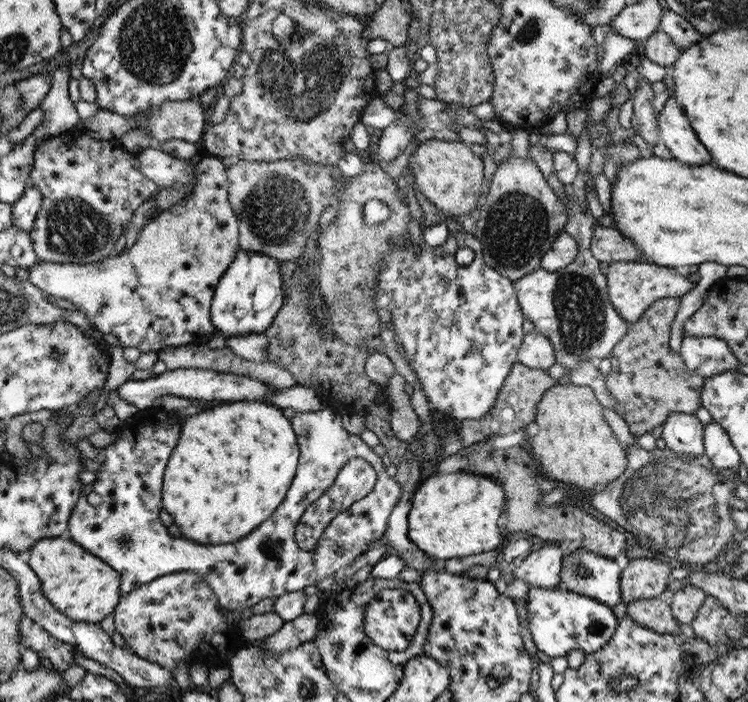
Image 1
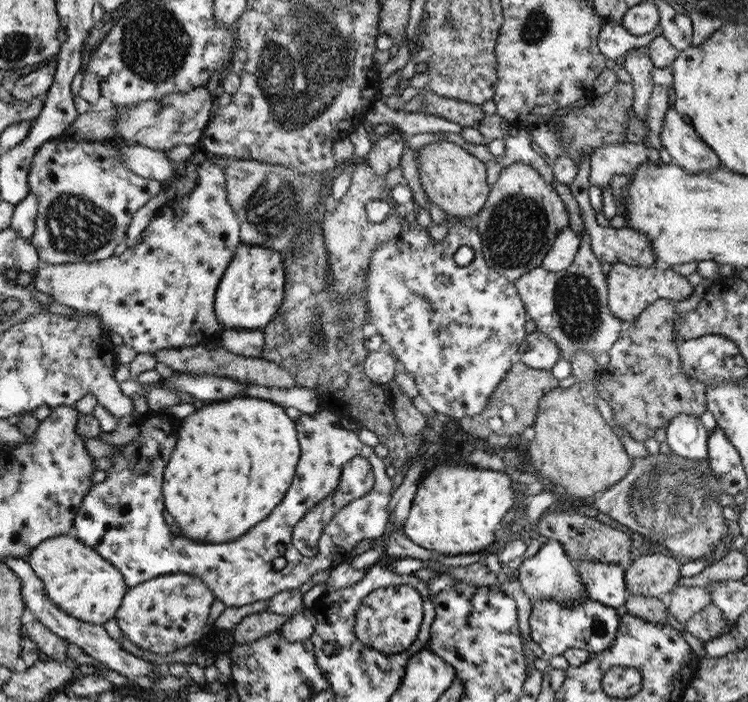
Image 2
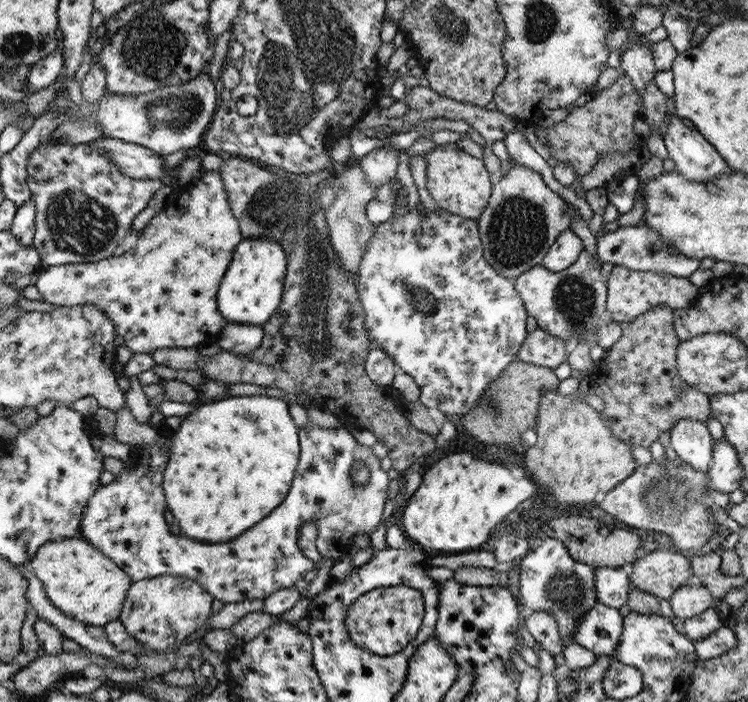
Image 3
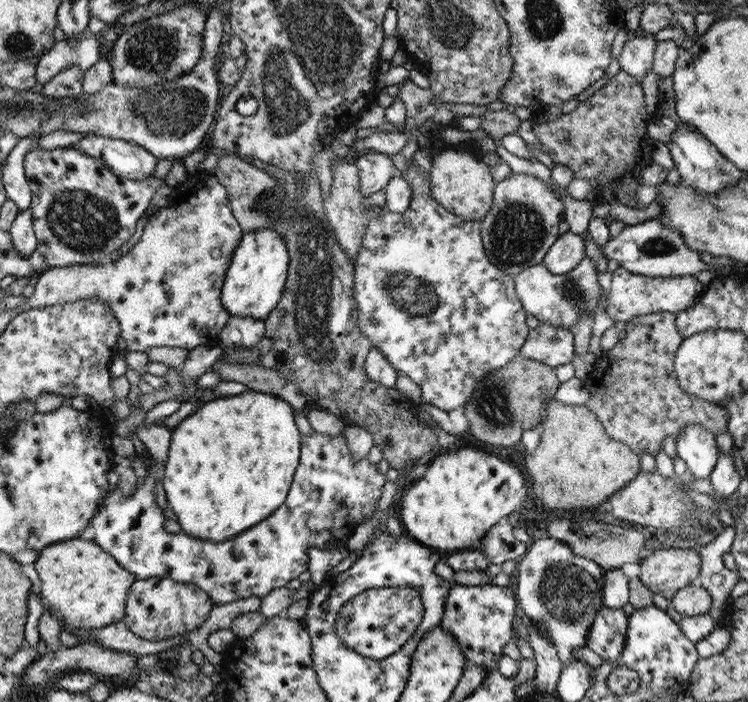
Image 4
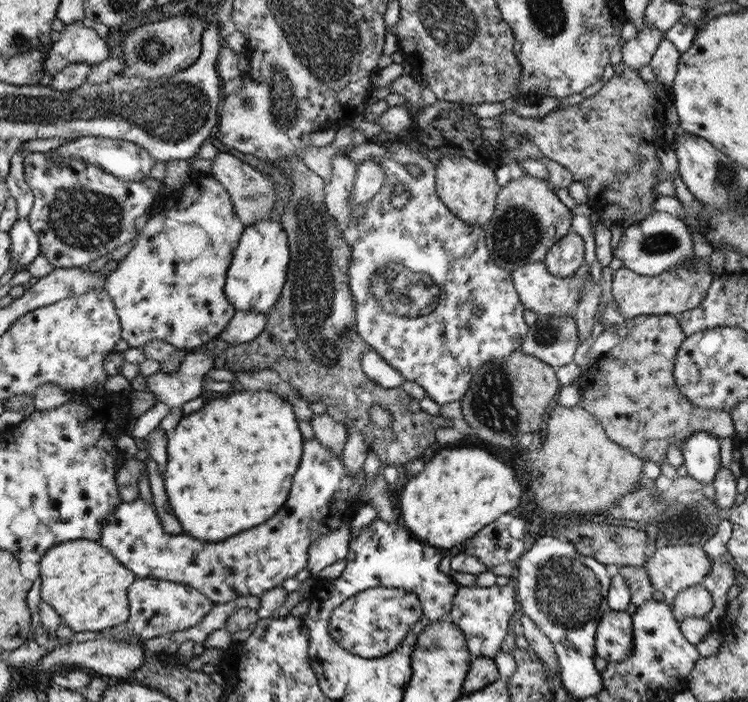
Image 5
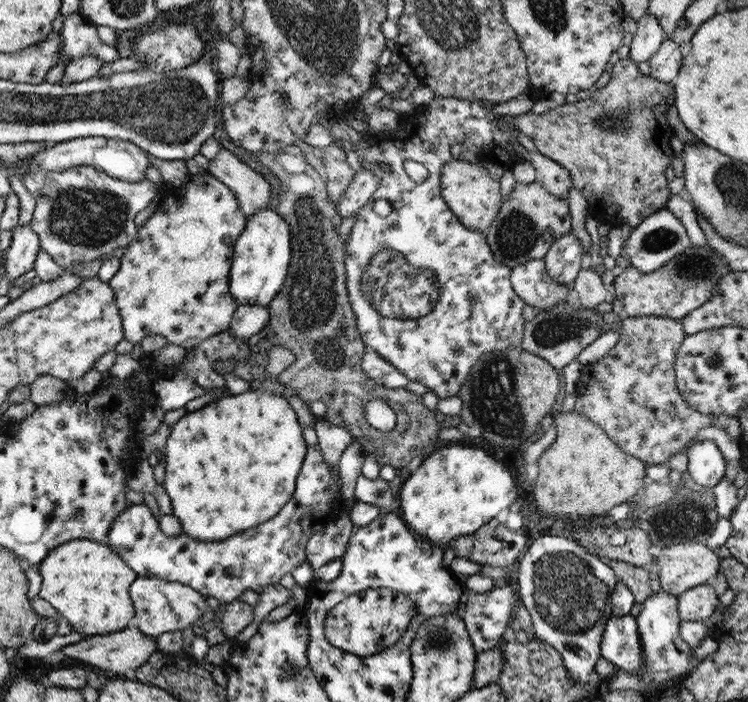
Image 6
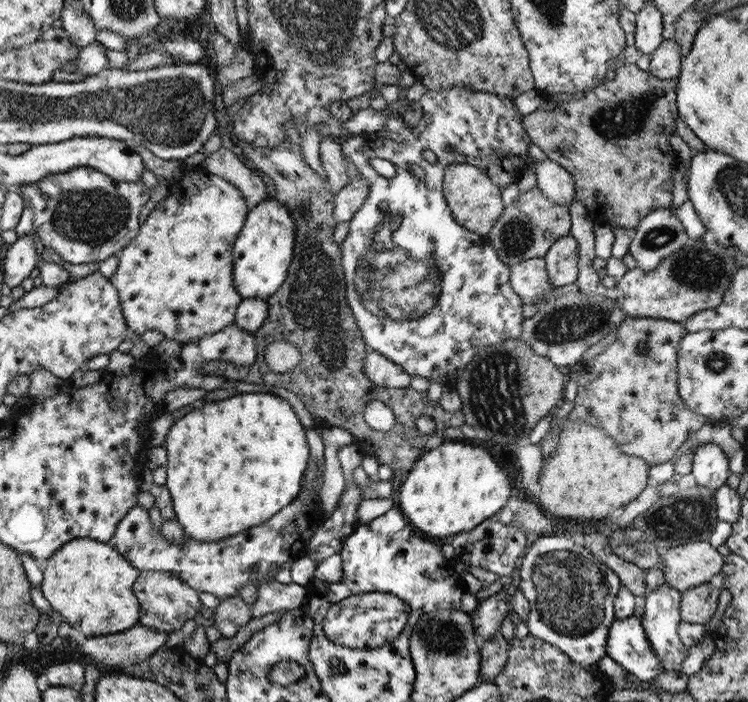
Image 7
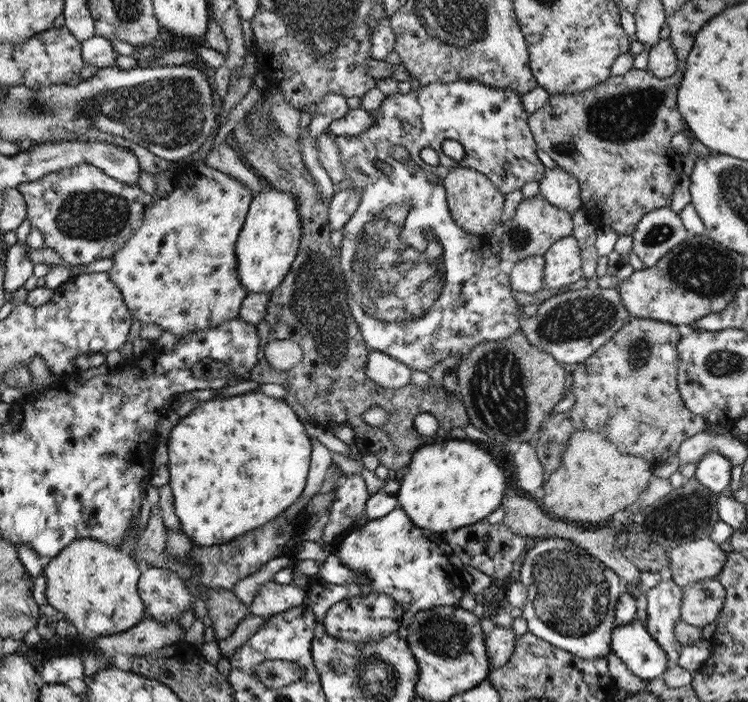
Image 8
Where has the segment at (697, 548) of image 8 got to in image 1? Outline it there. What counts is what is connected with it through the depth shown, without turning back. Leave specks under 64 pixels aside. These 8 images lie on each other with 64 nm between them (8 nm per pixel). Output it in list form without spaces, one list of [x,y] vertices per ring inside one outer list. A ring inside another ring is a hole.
[[[654,557],[630,560],[628,566],[621,570],[622,603],[628,606],[634,601],[661,595],[672,581],[670,574],[675,566]]]

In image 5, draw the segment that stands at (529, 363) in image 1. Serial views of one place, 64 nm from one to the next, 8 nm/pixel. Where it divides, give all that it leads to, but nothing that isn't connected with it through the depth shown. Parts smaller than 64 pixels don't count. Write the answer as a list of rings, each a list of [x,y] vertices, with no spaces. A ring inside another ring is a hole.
[[[538,316],[536,323],[529,327],[520,350],[555,369],[572,362],[576,348],[582,343],[573,316]]]

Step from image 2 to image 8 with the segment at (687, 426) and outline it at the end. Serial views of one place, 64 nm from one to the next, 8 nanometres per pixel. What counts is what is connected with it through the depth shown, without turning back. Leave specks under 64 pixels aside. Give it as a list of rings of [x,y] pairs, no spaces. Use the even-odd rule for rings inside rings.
[[[710,451],[698,462],[695,478],[705,488],[720,494],[729,489],[732,469],[732,463],[728,458],[716,451]]]

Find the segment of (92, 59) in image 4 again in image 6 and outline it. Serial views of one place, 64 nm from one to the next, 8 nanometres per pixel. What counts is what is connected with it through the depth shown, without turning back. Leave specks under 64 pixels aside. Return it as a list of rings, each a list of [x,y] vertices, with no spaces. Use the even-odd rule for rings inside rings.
[[[75,13],[62,17],[64,26],[60,33],[65,40],[63,55],[70,60],[78,60],[86,55],[94,55],[104,63],[114,62],[120,59],[117,48],[104,44],[98,37],[96,26],[82,14]]]

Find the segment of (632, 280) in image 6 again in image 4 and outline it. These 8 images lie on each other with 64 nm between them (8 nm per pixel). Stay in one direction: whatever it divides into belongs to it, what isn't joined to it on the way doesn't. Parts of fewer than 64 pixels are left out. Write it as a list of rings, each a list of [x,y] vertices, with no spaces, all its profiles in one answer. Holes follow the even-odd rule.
[[[624,267],[614,270],[609,275],[606,285],[608,290],[605,312],[622,325],[630,322],[634,317],[653,312],[669,312],[676,315],[694,306],[706,289],[706,286],[692,274],[651,277],[632,273]]]

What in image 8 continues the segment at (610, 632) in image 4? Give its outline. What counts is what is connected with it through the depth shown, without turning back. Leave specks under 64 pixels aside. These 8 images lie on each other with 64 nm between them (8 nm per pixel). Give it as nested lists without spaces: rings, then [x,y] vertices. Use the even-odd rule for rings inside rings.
[[[637,618],[613,628],[609,648],[643,680],[651,681],[662,676],[670,666],[667,654],[650,636],[647,626],[640,623]]]

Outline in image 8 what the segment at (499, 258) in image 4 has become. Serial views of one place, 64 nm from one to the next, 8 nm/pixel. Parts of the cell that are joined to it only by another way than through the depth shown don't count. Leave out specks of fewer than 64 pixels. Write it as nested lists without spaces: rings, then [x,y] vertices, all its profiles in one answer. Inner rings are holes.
[[[539,192],[533,197],[523,198],[514,216],[508,222],[500,223],[495,233],[501,236],[499,258],[516,263],[524,258],[544,256],[557,240],[573,233],[573,220],[567,210],[550,204]]]

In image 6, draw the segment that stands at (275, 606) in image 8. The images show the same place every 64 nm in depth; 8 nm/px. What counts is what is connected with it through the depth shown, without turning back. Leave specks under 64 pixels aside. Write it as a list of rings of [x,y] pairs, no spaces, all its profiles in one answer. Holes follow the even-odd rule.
[[[280,583],[271,584],[264,587],[262,593],[259,594],[259,600],[256,606],[253,607],[255,618],[239,632],[234,640],[237,643],[246,644],[246,642],[255,634],[257,628],[275,608],[284,604],[290,604],[290,600],[294,600],[297,609],[304,608],[308,601],[310,589],[305,589],[299,585],[295,585],[291,590],[284,588]]]

